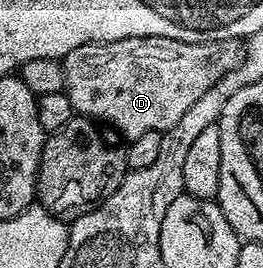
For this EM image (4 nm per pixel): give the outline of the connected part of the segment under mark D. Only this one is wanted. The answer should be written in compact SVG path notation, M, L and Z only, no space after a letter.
M125 38L115 42L89 42L80 48L72 48L72 52L61 59L66 81L64 93L70 97L79 115L99 123L111 122L123 134L123 139L129 140L149 130L172 128L204 92L211 90L229 70L236 69L243 57L243 47L234 40L181 42L171 38Z

